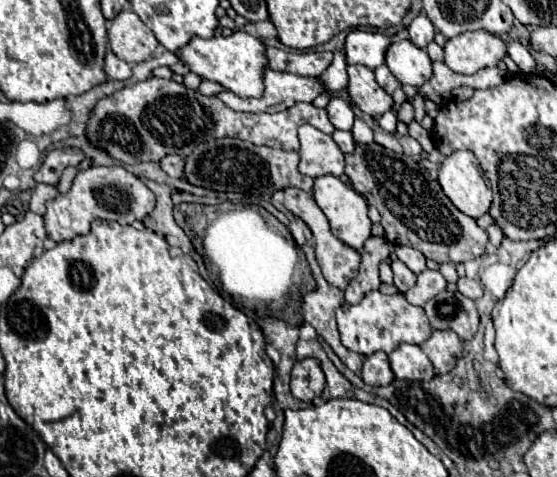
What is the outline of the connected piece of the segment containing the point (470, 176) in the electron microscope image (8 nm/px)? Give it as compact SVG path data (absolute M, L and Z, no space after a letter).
M457 150L447 156L439 168L437 182L463 214L479 218L489 210L491 188L485 184L481 166L473 152Z

